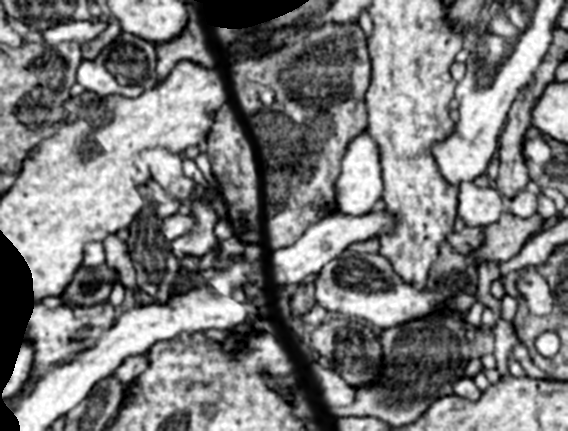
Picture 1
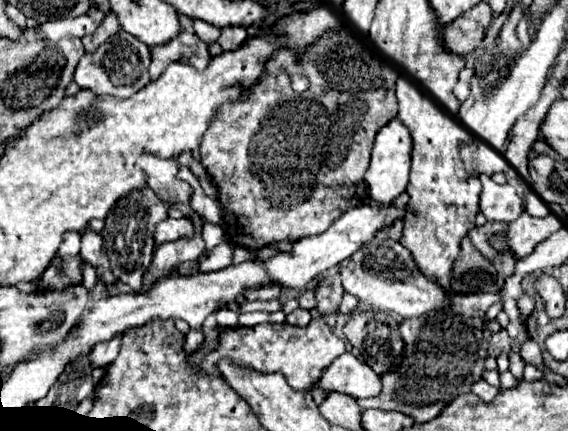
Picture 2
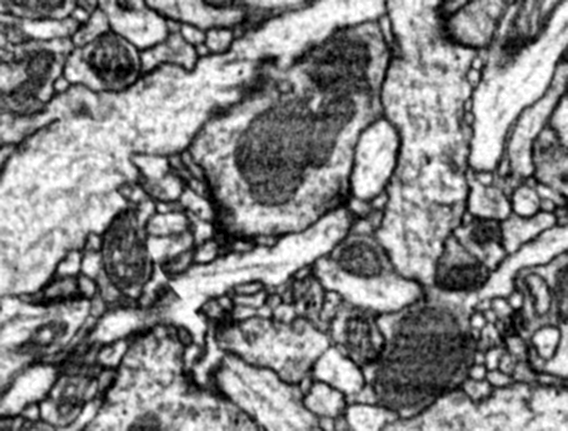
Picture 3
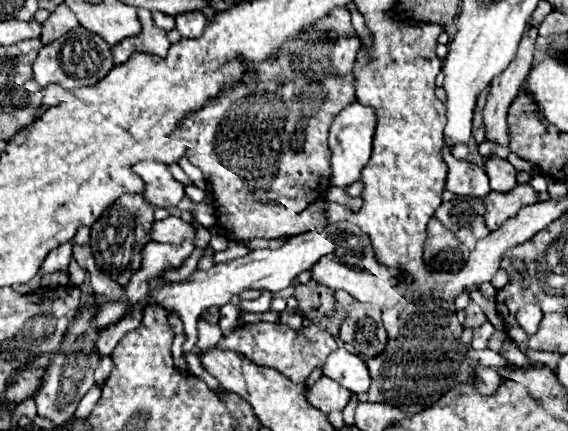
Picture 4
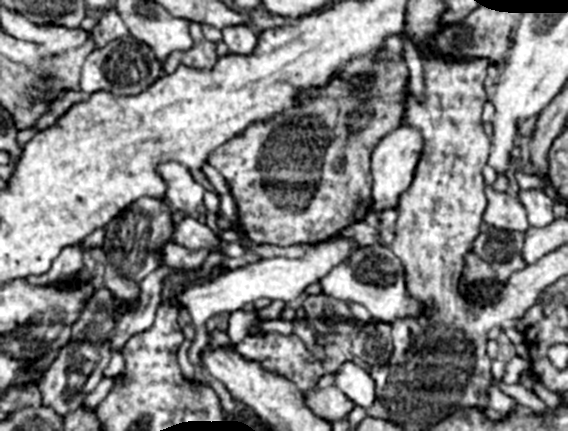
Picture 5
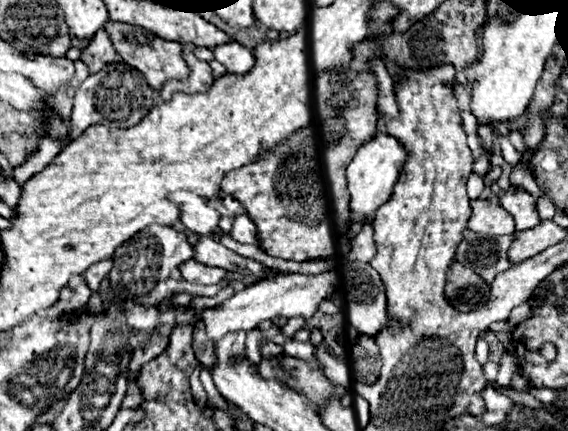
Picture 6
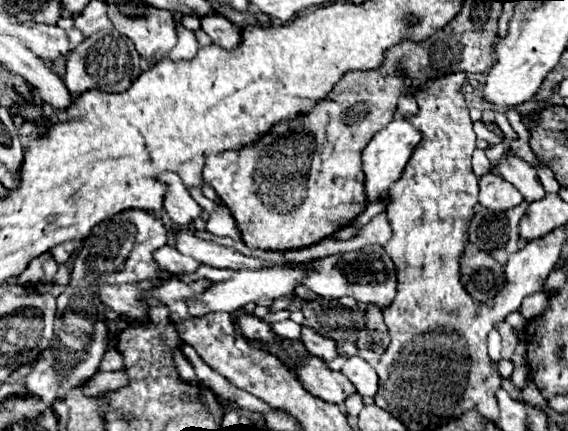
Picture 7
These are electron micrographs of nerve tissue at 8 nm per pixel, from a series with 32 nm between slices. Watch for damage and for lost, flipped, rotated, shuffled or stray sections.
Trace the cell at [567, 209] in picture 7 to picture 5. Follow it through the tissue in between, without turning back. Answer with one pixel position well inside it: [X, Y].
[539, 242]

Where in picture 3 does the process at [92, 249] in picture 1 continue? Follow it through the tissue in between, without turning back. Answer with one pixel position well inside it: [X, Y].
[70, 266]

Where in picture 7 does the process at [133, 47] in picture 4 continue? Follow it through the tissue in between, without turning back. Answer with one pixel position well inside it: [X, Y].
[187, 46]

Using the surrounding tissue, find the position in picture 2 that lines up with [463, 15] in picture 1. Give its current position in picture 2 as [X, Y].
[466, 32]

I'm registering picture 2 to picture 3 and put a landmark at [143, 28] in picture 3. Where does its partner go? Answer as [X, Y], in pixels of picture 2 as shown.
[157, 26]

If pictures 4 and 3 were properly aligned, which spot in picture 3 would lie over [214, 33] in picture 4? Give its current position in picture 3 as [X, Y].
[243, 47]

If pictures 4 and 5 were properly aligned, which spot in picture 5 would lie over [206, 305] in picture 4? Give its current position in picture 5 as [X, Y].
[217, 309]

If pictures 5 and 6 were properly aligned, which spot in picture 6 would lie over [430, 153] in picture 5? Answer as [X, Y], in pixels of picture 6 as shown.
[409, 165]

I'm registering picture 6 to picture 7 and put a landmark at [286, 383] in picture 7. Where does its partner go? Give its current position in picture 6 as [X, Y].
[301, 416]

